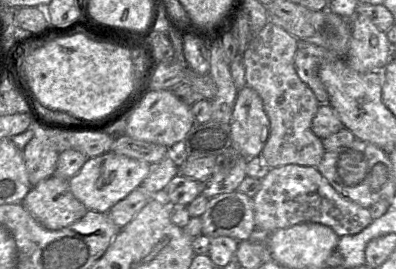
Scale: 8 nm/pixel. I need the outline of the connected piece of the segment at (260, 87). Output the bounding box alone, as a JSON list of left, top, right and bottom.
[243,22,325,168]

